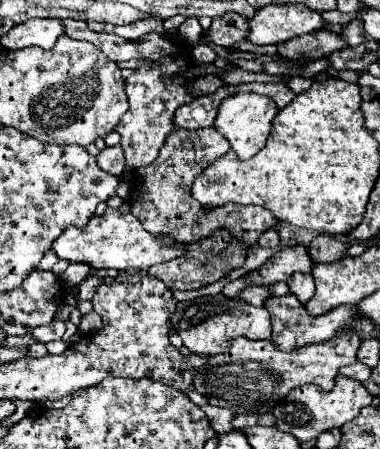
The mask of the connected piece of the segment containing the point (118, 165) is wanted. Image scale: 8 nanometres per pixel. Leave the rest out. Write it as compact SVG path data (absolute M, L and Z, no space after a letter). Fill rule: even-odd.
M117 144L117 146L111 146L111 148L105 148L99 156L97 156L97 164L101 170L113 174L113 176L121 176L123 170L125 170L125 154L123 154L123 148Z

